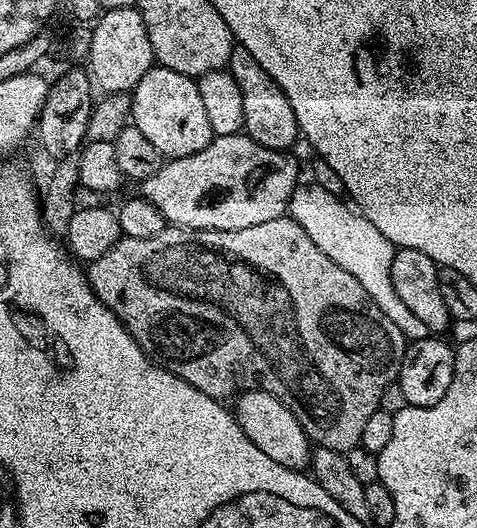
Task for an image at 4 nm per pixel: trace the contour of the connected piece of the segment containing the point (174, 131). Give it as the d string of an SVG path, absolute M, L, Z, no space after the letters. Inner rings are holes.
M153 66L138 82L138 86L132 89L131 97L131 123L142 130L142 135L150 141L168 160L186 158L190 154L198 154L212 140L213 135L210 130L210 122L206 118L206 109L202 106L202 98L198 95L198 86L191 76L183 76L169 68Z

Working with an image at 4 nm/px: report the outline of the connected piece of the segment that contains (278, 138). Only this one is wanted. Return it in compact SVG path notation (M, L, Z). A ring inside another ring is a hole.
M239 46L233 47L226 70L232 75L234 82L238 82L238 90L242 90L246 135L267 148L291 149L292 143L301 136L300 127L298 118L290 107L290 98L282 94L282 86L278 86L278 82L274 82L274 78L270 78L270 74L262 70L261 64L250 55L250 50Z

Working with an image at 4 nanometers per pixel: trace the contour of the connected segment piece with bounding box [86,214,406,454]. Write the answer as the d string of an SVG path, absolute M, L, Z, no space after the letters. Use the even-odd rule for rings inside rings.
M285 214L270 222L258 222L258 226L246 226L246 230L202 230L166 226L161 232L154 234L154 238L143 240L124 236L109 252L102 254L102 258L91 261L86 271L96 297L122 321L140 349L154 363L162 365L170 374L190 382L190 386L202 390L202 394L221 402L227 401L227 396L232 398L242 392L265 392L278 398L278 402L282 402L282 406L286 406L286 410L290 410L290 414L298 418L309 441L326 450L338 450L346 454L359 448L360 435L366 427L366 421L370 419L370 414L379 409L382 390L397 383L406 347L406 337L402 330L398 330L398 326L394 326L394 322L390 322L390 318L386 318L386 314L378 310L374 298L370 298L370 294L362 290L362 285L353 276L346 274L346 270L342 270L338 262L330 262L330 258L326 258L326 254L322 254L322 250L314 246L310 234L306 234L306 230L302 230L302 226L298 226L291 215Z

